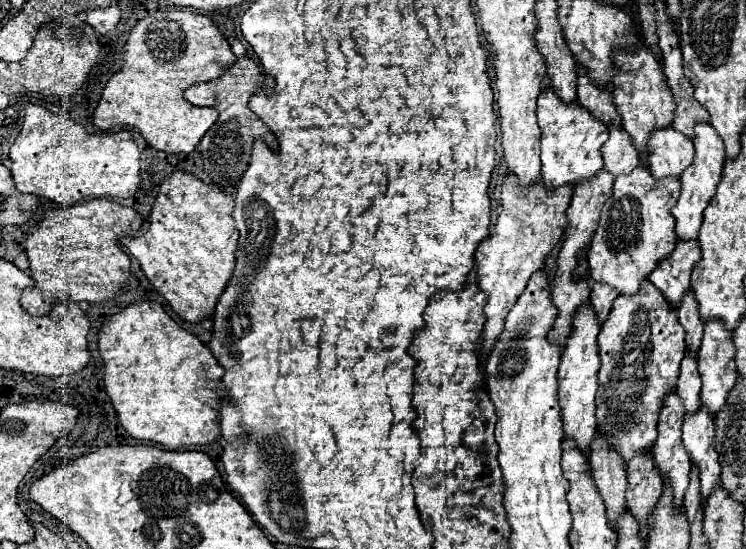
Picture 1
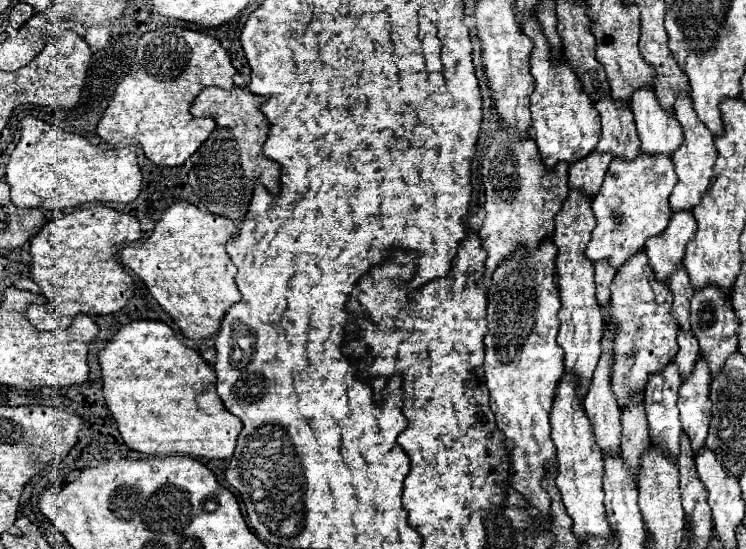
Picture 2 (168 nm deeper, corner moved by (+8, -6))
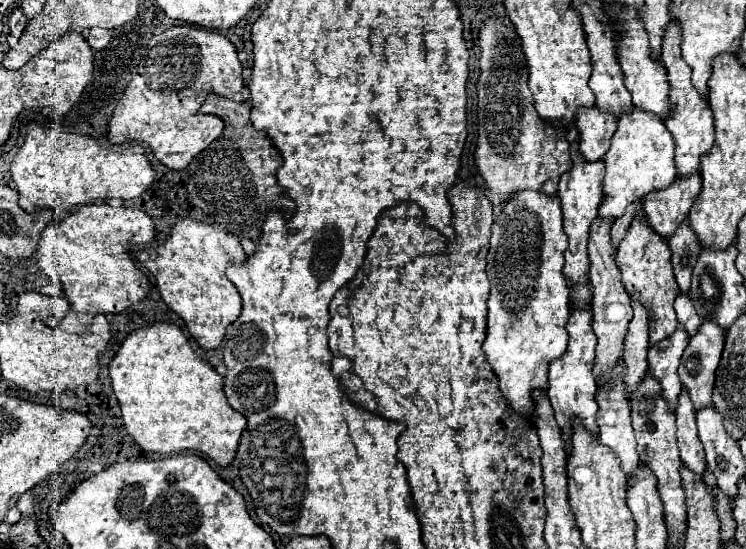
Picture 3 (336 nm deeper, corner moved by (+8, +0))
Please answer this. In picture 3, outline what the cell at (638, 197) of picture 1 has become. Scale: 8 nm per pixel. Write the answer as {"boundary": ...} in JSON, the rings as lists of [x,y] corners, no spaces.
{"boundary":[[[632,106],[618,118],[618,130],[612,136],[612,146],[606,154],[606,178],[604,178],[604,202],[598,210],[600,216],[618,218],[626,206],[636,198],[666,188],[678,176],[674,166],[674,138],[656,114]]]}

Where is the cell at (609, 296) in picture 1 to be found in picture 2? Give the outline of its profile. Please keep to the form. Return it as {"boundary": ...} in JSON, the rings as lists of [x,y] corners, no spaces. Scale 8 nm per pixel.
{"boundary":[[[594,264],[594,270],[596,270],[596,300],[602,308],[606,308],[610,304],[610,282],[616,272],[612,272],[608,264]]]}

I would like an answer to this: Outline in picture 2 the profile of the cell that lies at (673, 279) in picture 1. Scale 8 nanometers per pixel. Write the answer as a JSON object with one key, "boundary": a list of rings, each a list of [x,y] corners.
{"boundary":[[[676,212],[672,214],[668,232],[664,232],[664,236],[656,236],[656,240],[648,240],[646,256],[658,282],[668,284],[670,276],[684,260],[686,244],[694,238],[696,228],[698,226],[692,212]]]}

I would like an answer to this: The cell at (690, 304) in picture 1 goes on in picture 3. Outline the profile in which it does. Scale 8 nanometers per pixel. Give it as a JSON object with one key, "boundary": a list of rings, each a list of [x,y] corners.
{"boundary":[[[688,218],[670,236],[668,244],[672,250],[672,266],[674,266],[674,276],[676,276],[676,282],[680,286],[680,292],[688,292],[692,268],[700,256],[700,250],[702,250],[696,232],[688,224]]]}

